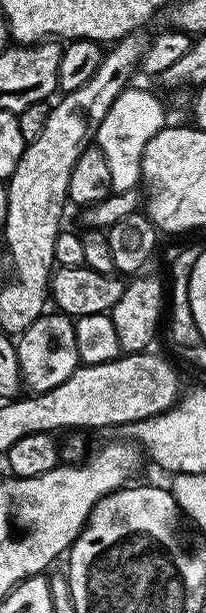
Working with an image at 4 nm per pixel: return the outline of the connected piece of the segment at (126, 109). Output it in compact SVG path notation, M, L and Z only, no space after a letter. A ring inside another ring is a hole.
M124 89L114 99L114 107L106 111L106 119L96 128L94 145L106 155L106 164L110 166L110 183L113 193L130 191L141 184L140 168L144 158L144 148L158 131L165 128L164 105L148 89Z

